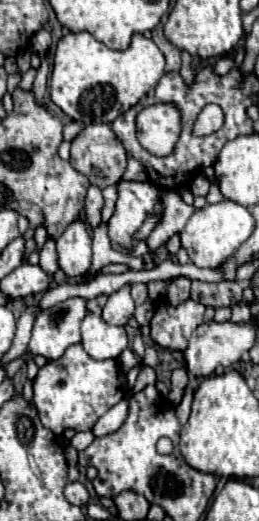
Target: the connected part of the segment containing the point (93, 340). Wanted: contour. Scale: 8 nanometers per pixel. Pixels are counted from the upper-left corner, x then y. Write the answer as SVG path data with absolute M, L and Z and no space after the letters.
M98 296L86 304L88 314L82 322L82 346L94 360L118 358L128 348L128 338L122 326L102 322L102 306L106 296Z

